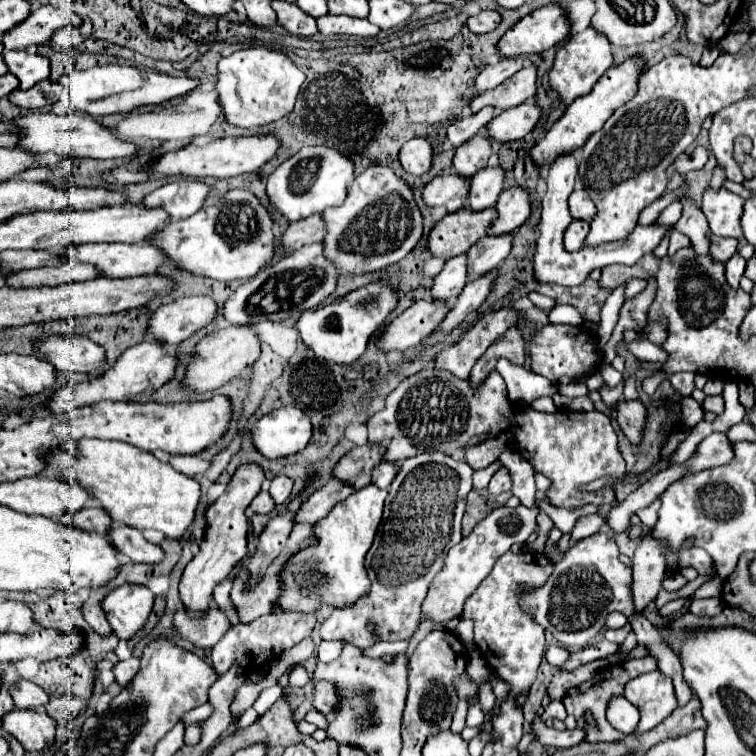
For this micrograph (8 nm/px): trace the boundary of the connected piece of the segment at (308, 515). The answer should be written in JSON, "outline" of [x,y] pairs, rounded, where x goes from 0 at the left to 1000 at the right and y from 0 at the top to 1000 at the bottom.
{"outline":[[[438,634],[435,639],[430,639],[422,649],[417,649],[396,673],[390,689],[398,692],[409,692],[414,694],[417,689],[422,689],[422,684],[430,684],[448,663],[456,663],[464,652],[470,652],[470,647],[464,642],[456,642],[448,634]]]}

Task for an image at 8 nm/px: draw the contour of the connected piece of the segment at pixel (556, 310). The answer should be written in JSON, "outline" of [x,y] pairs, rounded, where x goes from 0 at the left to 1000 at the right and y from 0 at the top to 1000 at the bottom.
{"outline":[[[734,403],[726,414],[729,427],[750,427],[750,430],[766,430],[766,414],[755,403]]]}

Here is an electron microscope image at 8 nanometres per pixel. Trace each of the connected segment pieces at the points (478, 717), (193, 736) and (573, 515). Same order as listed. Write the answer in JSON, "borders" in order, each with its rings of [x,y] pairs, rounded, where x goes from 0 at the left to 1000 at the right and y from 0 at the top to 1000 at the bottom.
{"borders":[[[[628,930],[628,933],[620,938],[620,943],[618,943],[618,959],[620,959],[620,962],[634,962],[634,959],[639,959],[639,940],[636,940],[636,933],[634,933],[634,930]]],[[[253,956],[245,962],[245,983],[258,985],[266,978],[266,956]]],[[[709,660],[708,668],[724,676],[729,681],[734,697],[739,697],[745,705],[753,705],[761,697],[766,684],[795,676],[795,668],[784,668],[784,665],[776,665],[776,668],[769,668],[769,671],[758,671],[758,673],[742,673],[742,671],[729,671],[720,661]]]]}

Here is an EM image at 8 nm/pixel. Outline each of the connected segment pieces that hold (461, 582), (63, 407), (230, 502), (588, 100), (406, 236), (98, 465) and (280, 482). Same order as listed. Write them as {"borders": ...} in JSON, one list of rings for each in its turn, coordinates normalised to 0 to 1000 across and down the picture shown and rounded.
{"borders":[[[[671,668],[652,673],[607,721],[602,721],[591,737],[589,737],[589,750],[573,771],[567,774],[567,784],[562,790],[562,819],[573,819],[578,824],[610,816],[615,795],[626,787],[631,774],[644,763],[644,758],[652,753],[655,742],[676,726],[679,718],[694,718],[697,710],[708,702],[708,684],[710,673],[697,673],[692,668],[676,673]]],[[[197,448],[189,451],[179,459],[171,459],[157,478],[152,480],[149,488],[144,488],[136,499],[120,501],[118,507],[97,507],[91,504],[83,515],[78,515],[70,528],[65,530],[65,541],[70,546],[86,546],[86,544],[97,544],[102,538],[126,533],[126,530],[136,530],[136,528],[147,528],[147,530],[194,530],[210,512],[216,512],[218,507],[224,507],[231,499],[237,483],[237,472],[231,467],[231,462],[226,464],[224,456]]],[[[324,612],[324,615],[313,618],[298,652],[274,673],[271,713],[263,721],[263,731],[245,750],[239,771],[237,771],[239,795],[245,800],[245,808],[255,819],[269,816],[269,811],[276,806],[276,800],[282,795],[282,779],[295,766],[300,766],[300,761],[308,755],[308,750],[327,734],[327,700],[329,700],[329,694],[327,694],[327,684],[321,676],[335,663],[335,657],[345,649],[348,636],[351,636],[351,623],[337,612]]],[[[829,78],[827,83],[821,83],[821,86],[816,86],[816,89],[808,89],[808,91],[790,107],[790,112],[784,115],[784,120],[776,123],[776,126],[769,128],[769,131],[761,131],[761,134],[750,142],[747,152],[721,176],[721,181],[718,181],[716,187],[710,187],[710,192],[702,197],[705,213],[718,221],[718,218],[724,218],[724,216],[731,216],[737,205],[753,202],[753,200],[769,194],[769,192],[776,187],[776,181],[782,181],[787,173],[792,173],[792,171],[798,168],[798,163],[808,155],[808,149],[811,149],[816,142],[827,139],[827,136],[840,126],[840,120],[843,120],[843,102],[845,102],[848,91],[851,91],[851,78]]],[[[491,218],[464,245],[454,271],[427,279],[435,308],[427,319],[430,335],[462,361],[491,361],[530,345],[546,332],[560,308],[560,287],[546,250],[522,231],[517,221]]],[[[112,581],[104,586],[86,586],[62,602],[62,615],[83,620],[83,634],[102,636],[115,647],[120,642],[123,657],[144,676],[152,692],[179,700],[218,705],[226,713],[239,713],[258,689],[258,676],[266,660],[266,642],[234,626],[224,612],[192,599],[171,586]]],[[[374,628],[361,631],[358,642],[356,642],[356,652],[358,652],[364,668],[374,668],[382,660],[385,647],[388,647],[388,636],[382,631],[374,631]]]]}

